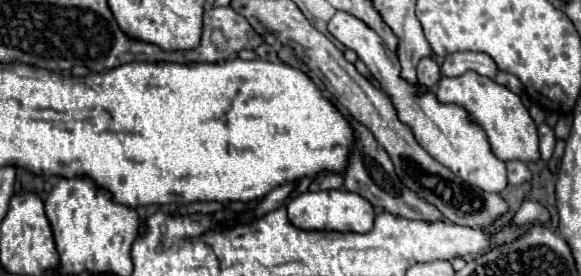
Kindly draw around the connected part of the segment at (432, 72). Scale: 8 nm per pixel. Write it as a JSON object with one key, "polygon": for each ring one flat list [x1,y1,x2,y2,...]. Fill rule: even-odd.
{"polygon":[[423,57,419,61,419,65,417,65,417,77,419,77,419,83,421,85,435,87,437,85,437,79,441,79,439,65,431,57]]}

